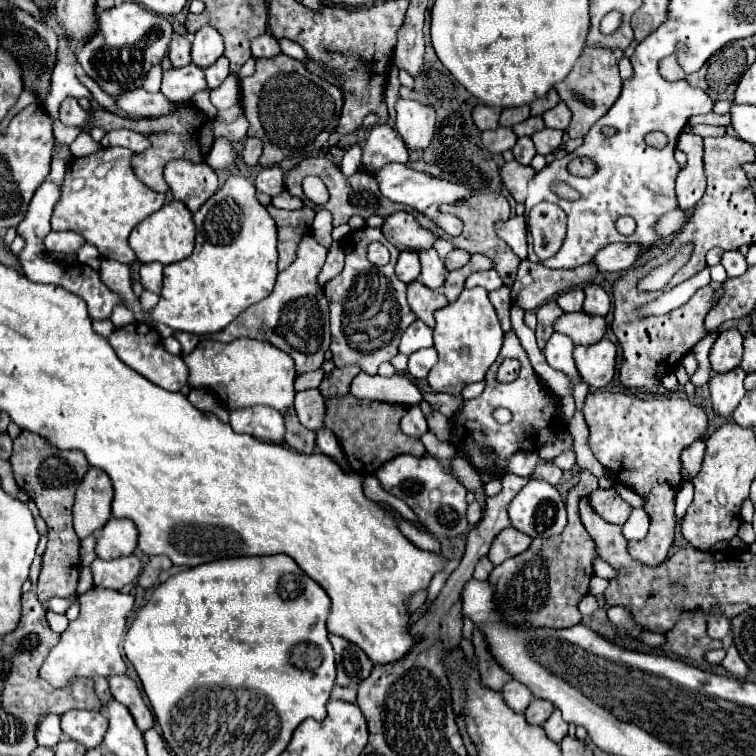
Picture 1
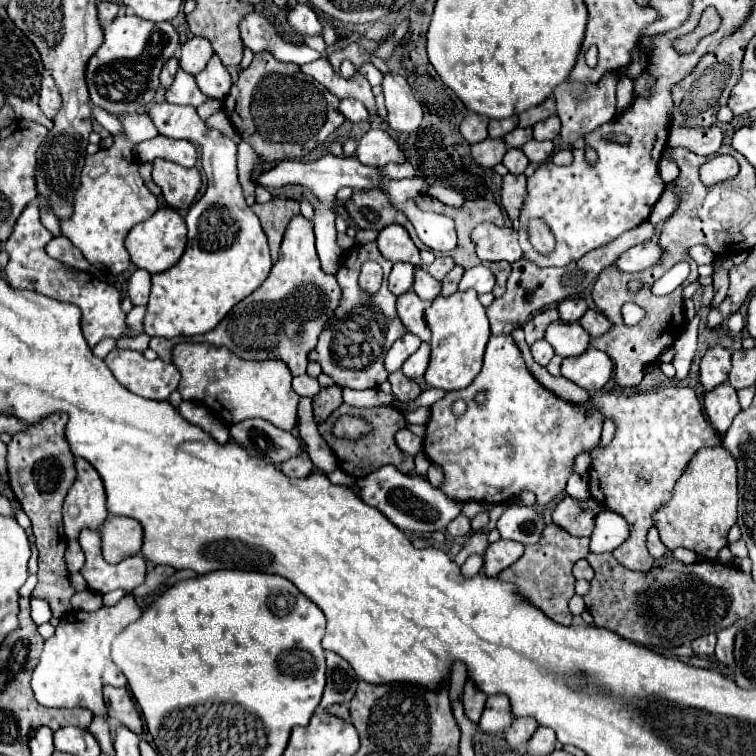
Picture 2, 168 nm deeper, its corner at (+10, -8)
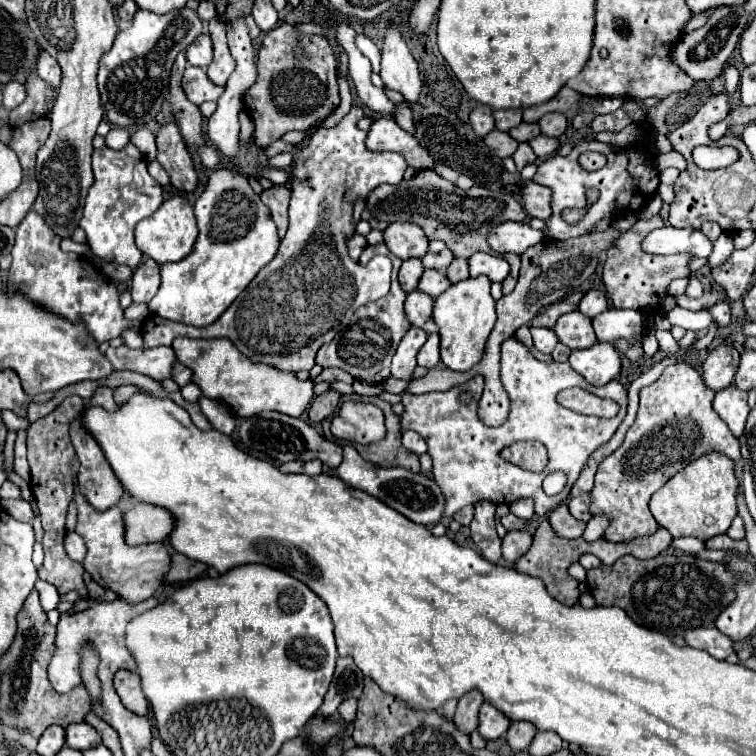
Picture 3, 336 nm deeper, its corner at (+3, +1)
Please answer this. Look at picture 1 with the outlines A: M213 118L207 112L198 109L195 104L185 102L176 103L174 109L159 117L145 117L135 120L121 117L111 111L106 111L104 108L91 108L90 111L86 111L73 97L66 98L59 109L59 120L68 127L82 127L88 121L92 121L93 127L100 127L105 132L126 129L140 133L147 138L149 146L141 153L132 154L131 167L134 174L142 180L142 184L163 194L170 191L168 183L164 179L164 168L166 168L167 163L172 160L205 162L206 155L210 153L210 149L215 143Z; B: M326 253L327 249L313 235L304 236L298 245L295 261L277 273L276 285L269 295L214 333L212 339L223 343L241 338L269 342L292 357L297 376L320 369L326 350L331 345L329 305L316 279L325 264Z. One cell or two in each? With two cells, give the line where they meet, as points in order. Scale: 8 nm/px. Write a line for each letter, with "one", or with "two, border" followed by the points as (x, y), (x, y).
A: one
B: one

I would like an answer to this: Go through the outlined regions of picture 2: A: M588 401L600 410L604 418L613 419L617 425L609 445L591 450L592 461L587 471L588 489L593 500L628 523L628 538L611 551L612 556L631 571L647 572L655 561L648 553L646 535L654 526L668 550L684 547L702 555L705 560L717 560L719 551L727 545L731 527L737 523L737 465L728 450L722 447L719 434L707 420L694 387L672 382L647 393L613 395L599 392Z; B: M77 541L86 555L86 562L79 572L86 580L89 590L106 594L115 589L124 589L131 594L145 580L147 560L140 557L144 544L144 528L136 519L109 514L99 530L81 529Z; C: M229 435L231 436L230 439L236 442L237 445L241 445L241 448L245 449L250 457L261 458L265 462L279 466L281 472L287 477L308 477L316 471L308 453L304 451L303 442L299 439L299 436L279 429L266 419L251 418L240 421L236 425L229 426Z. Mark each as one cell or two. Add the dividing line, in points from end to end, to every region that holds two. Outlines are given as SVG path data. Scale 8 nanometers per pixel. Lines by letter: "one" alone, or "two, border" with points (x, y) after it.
A: two, border (720, 445), (702, 447), (685, 465), (673, 484), (668, 499), (652, 514), (653, 525)
B: two, border (99, 529), (101, 552), (106, 561), (115, 563), (126, 557), (139, 556)
C: two, border (304, 451), (291, 458), (278, 465)

